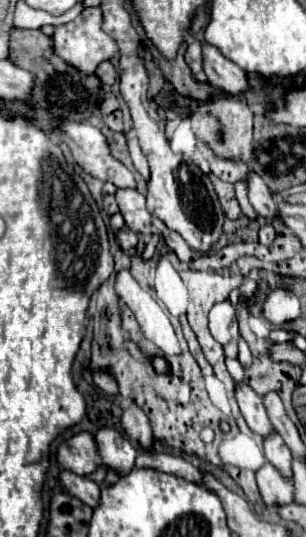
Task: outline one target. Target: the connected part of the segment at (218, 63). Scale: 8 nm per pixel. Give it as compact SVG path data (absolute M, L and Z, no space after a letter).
M203 44L203 70L213 86L229 94L239 94L249 86L247 74L231 60L225 60L225 56L221 56L211 44Z

